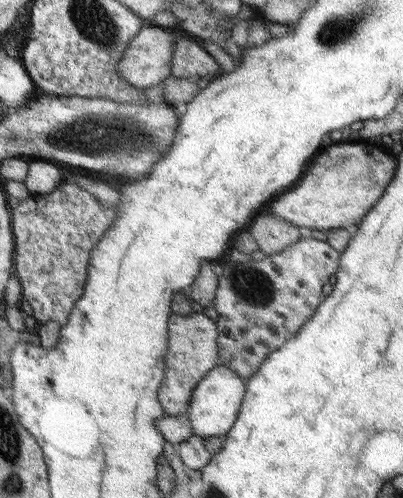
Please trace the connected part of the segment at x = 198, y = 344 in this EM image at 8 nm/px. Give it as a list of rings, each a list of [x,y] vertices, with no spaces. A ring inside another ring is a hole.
[[[193,311],[189,317],[170,314],[170,338],[166,360],[166,378],[159,387],[159,402],[168,415],[187,414],[191,404],[191,395],[199,382],[207,376],[219,362],[218,323],[204,313]]]

